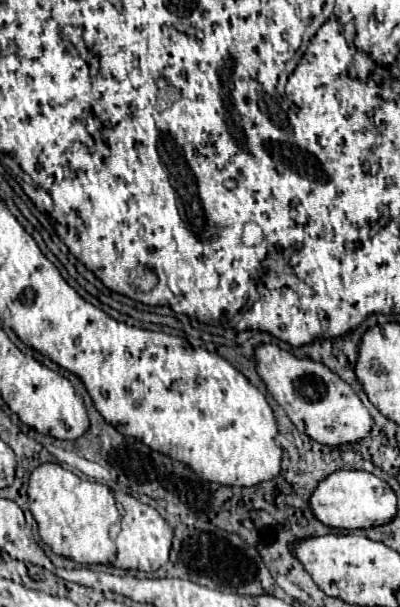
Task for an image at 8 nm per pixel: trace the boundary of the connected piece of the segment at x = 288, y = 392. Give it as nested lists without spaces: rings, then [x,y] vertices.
[[[277,344],[257,346],[255,362],[257,374],[265,382],[269,394],[285,410],[285,414],[299,432],[305,432],[309,438],[325,446],[357,442],[369,434],[373,420],[367,408],[357,398],[353,388],[337,374],[333,374],[325,364],[309,358],[297,358],[289,350],[279,348]]]

